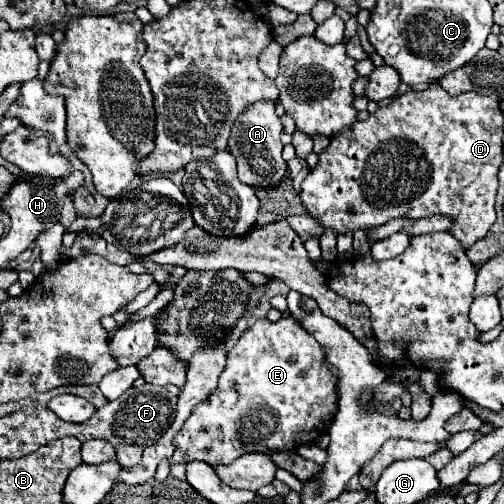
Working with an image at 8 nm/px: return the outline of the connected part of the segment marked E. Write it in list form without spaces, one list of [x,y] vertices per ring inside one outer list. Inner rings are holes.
[[[284,315],[276,323],[258,319],[242,333],[234,349],[228,353],[228,361],[220,373],[216,391],[204,403],[198,403],[192,415],[184,421],[182,429],[176,433],[176,451],[172,459],[168,459],[168,465],[204,461],[210,467],[218,467],[230,465],[234,459],[246,453],[268,455],[278,451],[296,451],[300,445],[316,443],[318,437],[328,433],[328,427],[338,411],[336,387],[336,373],[330,371],[322,347],[290,315]]]

